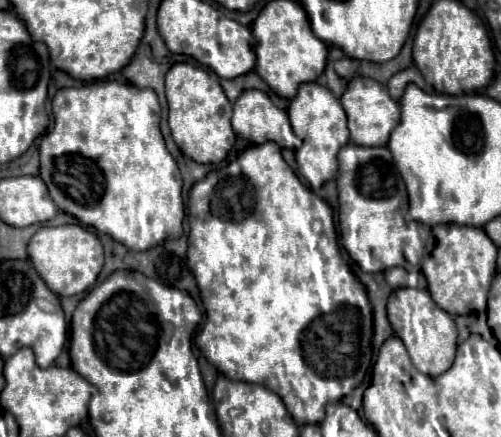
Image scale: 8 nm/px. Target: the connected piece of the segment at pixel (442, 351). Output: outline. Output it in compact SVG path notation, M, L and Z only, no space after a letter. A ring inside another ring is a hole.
M398 288L392 292L388 298L388 320L392 324L394 334L404 342L414 366L426 374L426 376L440 376L446 372L456 354L456 324L454 318L438 308L430 296L428 290L418 290L418 288Z

